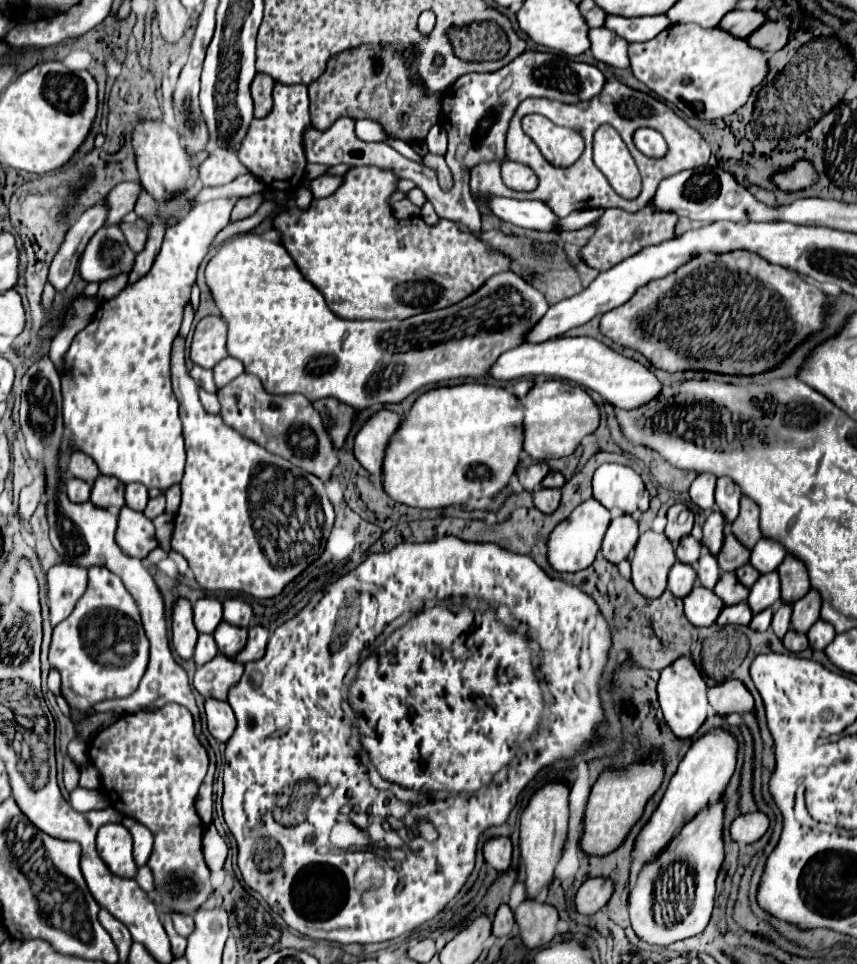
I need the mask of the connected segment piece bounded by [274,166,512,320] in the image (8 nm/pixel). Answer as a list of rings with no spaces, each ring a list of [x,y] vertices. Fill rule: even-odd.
[[[360,166],[350,168],[342,178],[340,188],[332,196],[312,200],[308,210],[290,206],[274,218],[274,228],[282,232],[284,248],[302,276],[324,294],[326,304],[336,316],[348,320],[404,320],[420,312],[442,310],[476,292],[490,276],[510,270],[510,256],[488,248],[486,242],[474,234],[462,232],[452,220],[440,218],[434,226],[426,224],[422,218],[396,220],[389,198],[397,191],[399,179],[390,170]]]

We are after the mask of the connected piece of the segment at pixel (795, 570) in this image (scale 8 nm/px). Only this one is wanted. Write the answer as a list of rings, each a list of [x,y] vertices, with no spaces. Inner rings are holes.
[[[794,556],[784,558],[784,562],[778,568],[778,574],[780,574],[780,590],[782,590],[780,600],[782,602],[794,604],[802,596],[806,596],[806,592],[810,590],[808,572],[804,564],[800,564]]]

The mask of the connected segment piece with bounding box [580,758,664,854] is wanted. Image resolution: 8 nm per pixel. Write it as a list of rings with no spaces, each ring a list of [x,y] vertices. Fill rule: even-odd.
[[[650,758],[648,762],[634,764],[622,772],[604,772],[594,784],[588,798],[586,816],[584,816],[584,834],[580,840],[582,850],[588,854],[608,854],[614,848],[618,848],[624,836],[634,826],[634,822],[642,816],[644,804],[658,790],[662,776],[664,770],[660,758]]]

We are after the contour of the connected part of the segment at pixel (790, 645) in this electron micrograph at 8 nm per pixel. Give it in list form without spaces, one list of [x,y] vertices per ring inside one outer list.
[[[790,630],[784,638],[782,638],[782,644],[788,652],[802,652],[808,648],[808,638],[804,634],[798,634],[794,630]]]

